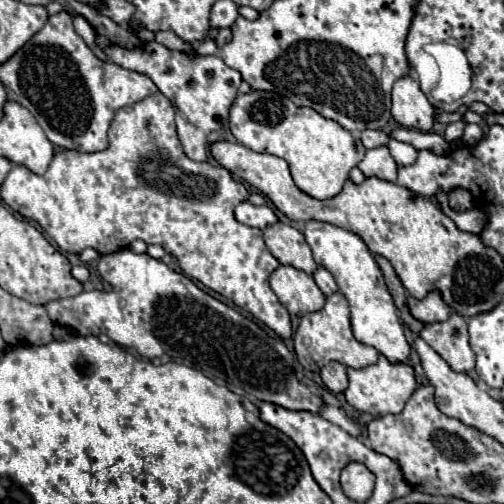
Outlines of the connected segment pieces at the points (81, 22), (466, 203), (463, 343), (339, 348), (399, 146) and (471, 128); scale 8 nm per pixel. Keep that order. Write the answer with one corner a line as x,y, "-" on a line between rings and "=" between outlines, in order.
75,16
73,24
75,24
75,32
85,40
85,44
87,44
89,48
97,50
97,44
95,44
95,30
91,28
91,24
89,24
83,16
=
455,188
449,194
449,206
453,210
457,210
457,212
463,212
463,210
473,208
473,196
471,196
471,192
467,192
465,188
=
451,314
445,322
427,324
419,336
455,370
469,372
475,368
475,354
469,348
467,320
459,314
=
335,292
333,296
329,296
323,310
305,314
301,318
299,328
293,336
293,342
295,342
295,352
297,352
299,362
306,371
310,372
319,372
325,364
333,360
349,368
365,368
365,366
375,364
379,358
379,352
375,348
365,346
355,340
351,332
351,324
349,324
349,304
341,292
=
391,140
387,146
389,146
389,152
391,152
391,156
395,158
395,162
399,166
409,166
409,164
413,164
417,160
417,150
411,144
=
467,124
467,126
465,126
465,132
463,132
463,136
461,136
461,142
463,142
465,146
471,146
471,144
477,144
477,142
481,140
481,136
483,136
483,132
481,132
479,124

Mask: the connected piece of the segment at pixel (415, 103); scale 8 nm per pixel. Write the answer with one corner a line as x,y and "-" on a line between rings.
403,76
393,84
393,118
411,130
429,132
433,126
435,110
429,104
427,96
421,92
419,82
413,76

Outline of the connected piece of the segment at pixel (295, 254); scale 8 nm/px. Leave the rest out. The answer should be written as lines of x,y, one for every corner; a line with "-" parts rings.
277,222
273,226
267,226
263,230
263,238
271,254
285,266
293,266
297,270
303,270
307,274
315,272
317,264
313,260
311,248
305,242
305,236
283,222

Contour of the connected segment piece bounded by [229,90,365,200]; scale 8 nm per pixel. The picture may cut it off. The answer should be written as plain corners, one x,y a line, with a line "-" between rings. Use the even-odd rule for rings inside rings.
251,90
249,94
239,94
231,108
229,124
239,144
283,158
291,168
295,184
317,200
337,196
349,178
349,170
365,156
363,142
353,138
341,124
323,118
313,108
299,108
277,92

